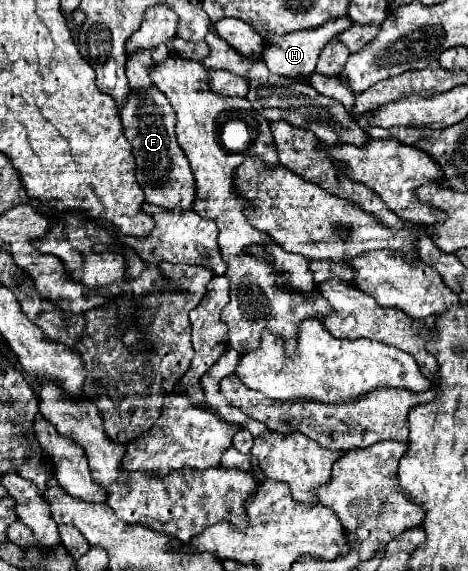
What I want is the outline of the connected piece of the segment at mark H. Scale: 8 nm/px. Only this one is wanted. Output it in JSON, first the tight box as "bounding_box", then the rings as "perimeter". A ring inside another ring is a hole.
{"bounding_box":[264,16,352,82],"perimeter":[[[346,16],[346,18],[340,18],[340,20],[330,20],[328,24],[322,24],[320,28],[310,28],[310,30],[300,30],[300,32],[276,36],[266,44],[264,64],[268,66],[268,70],[272,74],[280,74],[280,76],[286,76],[286,78],[292,78],[292,80],[308,82],[308,76],[314,72],[318,54],[322,52],[326,42],[330,42],[336,34],[340,34],[342,30],[346,30],[350,26],[352,26],[352,20]]]}

